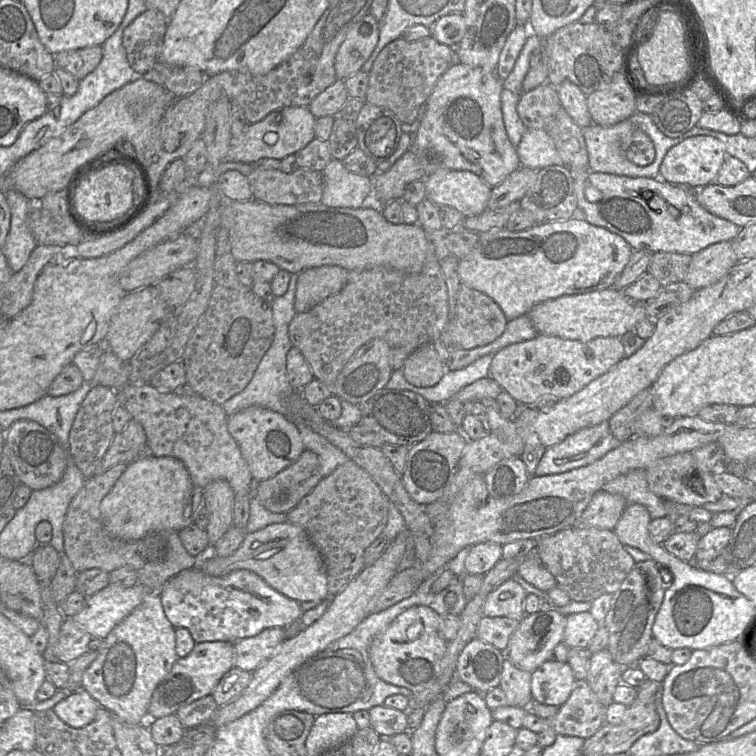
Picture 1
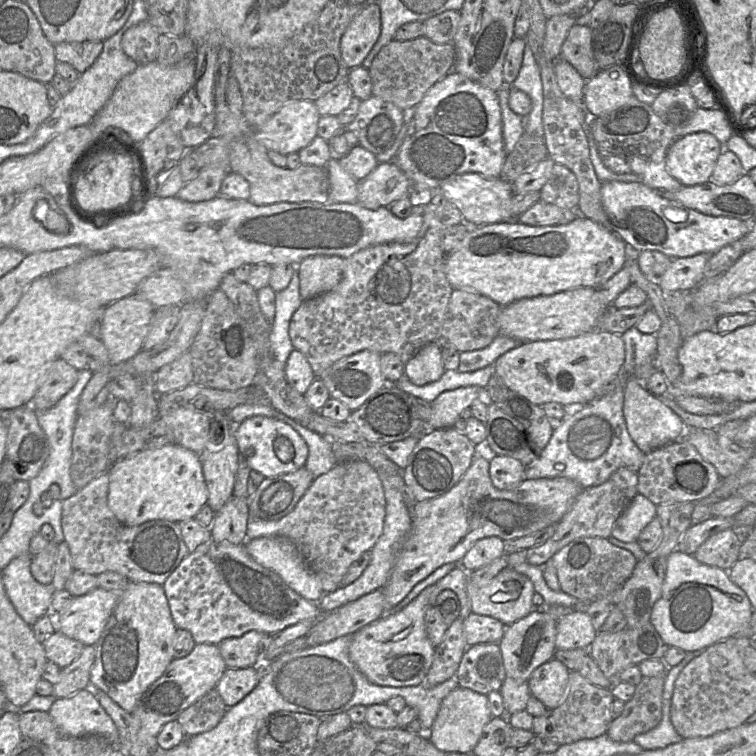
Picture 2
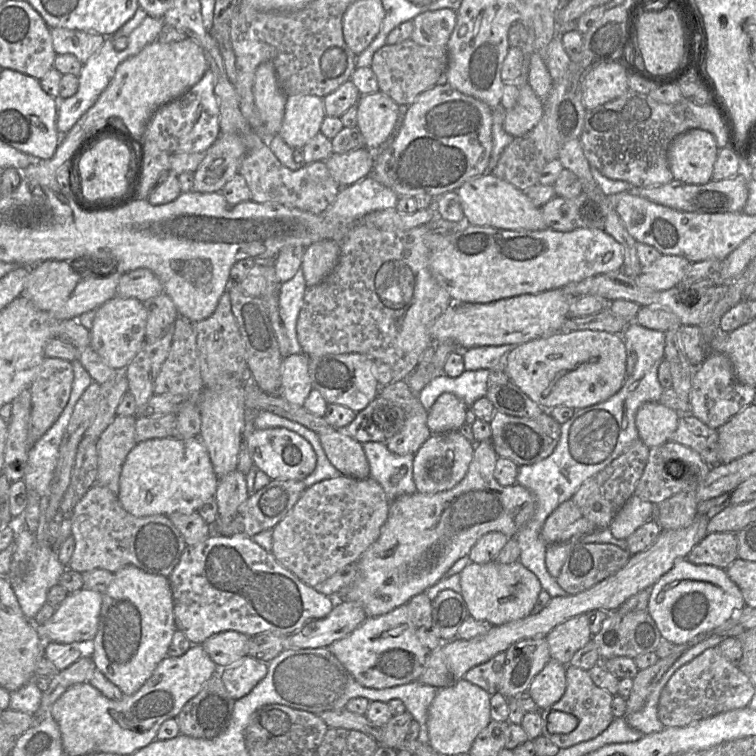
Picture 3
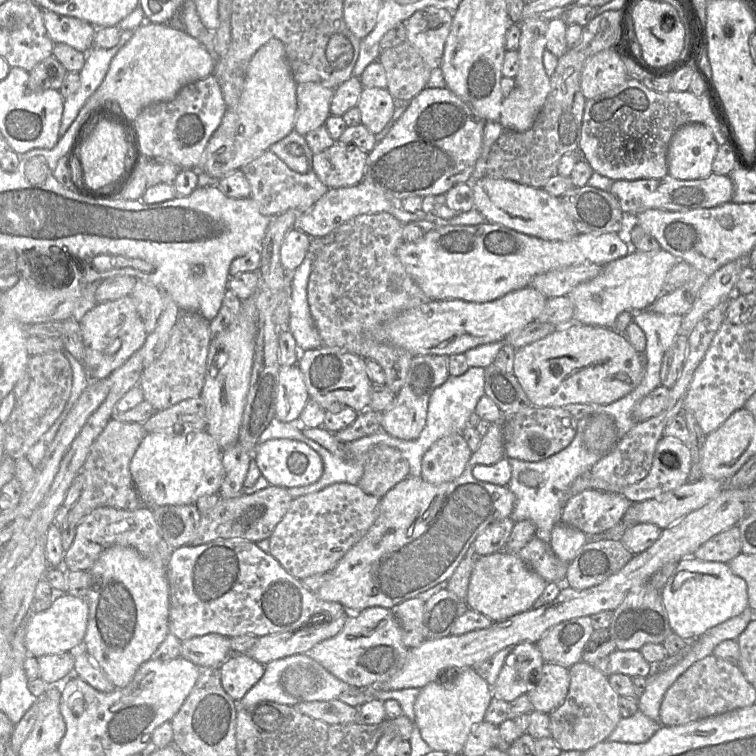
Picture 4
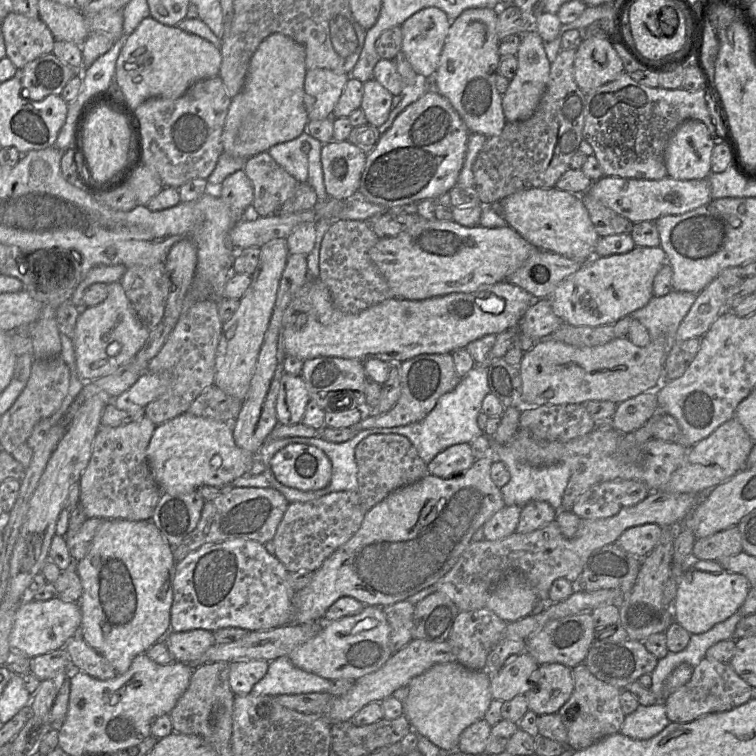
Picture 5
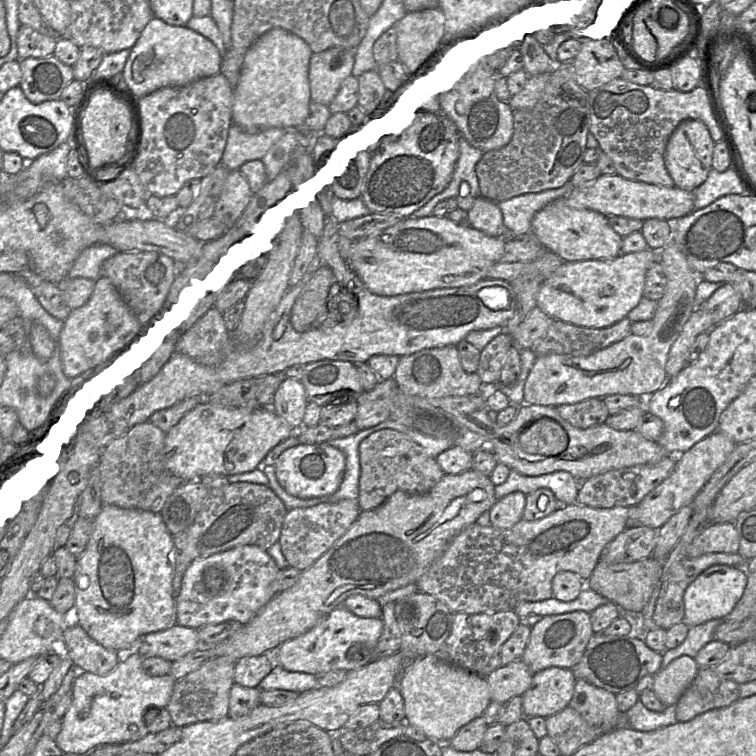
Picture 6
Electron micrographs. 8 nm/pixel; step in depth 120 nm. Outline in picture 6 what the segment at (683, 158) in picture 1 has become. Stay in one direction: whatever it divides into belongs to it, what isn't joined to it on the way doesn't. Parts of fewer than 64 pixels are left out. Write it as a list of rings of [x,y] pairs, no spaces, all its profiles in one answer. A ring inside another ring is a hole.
[[[687,119],[675,128],[666,143],[664,163],[676,187],[692,192],[706,180],[712,169],[715,144],[707,126],[701,120]]]

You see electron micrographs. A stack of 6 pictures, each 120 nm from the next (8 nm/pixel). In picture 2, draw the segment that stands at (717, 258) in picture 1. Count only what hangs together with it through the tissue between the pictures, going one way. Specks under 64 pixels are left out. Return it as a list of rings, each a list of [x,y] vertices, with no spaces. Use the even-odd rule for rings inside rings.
[[[711,254],[675,258],[659,283],[663,292],[693,290],[704,281],[704,269]]]

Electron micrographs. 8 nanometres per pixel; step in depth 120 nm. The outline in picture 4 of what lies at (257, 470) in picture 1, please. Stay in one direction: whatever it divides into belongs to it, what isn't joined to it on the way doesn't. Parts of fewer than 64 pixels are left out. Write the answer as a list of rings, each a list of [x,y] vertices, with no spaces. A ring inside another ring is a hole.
[[[271,439],[257,444],[252,458],[255,460],[261,475],[270,485],[293,488],[312,484],[319,480],[323,473],[323,462],[320,455],[306,443],[291,439]]]

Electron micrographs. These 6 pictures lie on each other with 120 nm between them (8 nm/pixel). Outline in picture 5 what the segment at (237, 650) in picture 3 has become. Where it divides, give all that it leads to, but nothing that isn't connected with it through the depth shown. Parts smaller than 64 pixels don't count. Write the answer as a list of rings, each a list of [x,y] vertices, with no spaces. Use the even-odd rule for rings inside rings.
[[[195,629],[185,632],[169,631],[161,640],[164,640],[174,661],[194,663],[214,644],[213,632],[204,629]]]

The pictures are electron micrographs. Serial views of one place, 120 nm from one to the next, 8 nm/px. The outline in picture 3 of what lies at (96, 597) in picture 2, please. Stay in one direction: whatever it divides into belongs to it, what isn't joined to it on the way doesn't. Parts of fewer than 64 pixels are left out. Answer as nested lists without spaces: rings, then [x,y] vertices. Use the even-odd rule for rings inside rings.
[[[83,588],[70,593],[41,627],[44,642],[93,643],[99,626],[102,594]]]

